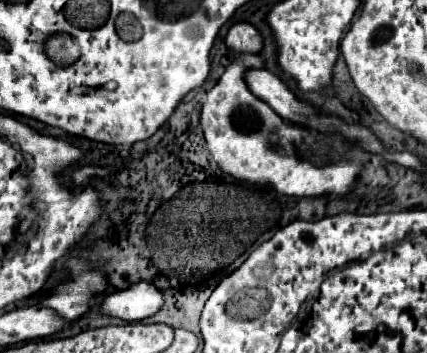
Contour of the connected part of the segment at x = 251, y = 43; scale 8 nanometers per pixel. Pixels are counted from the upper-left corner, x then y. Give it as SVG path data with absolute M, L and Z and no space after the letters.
M239 22L239 24L231 26L225 42L233 52L253 52L253 54L257 54L257 52L263 50L261 32L247 22Z

